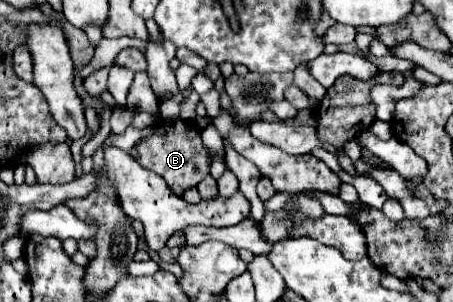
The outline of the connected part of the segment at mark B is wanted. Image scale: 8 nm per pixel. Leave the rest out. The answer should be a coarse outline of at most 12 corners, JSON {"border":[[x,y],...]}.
{"border":[[159,124],[137,160],[181,196],[209,174],[197,126]]}

